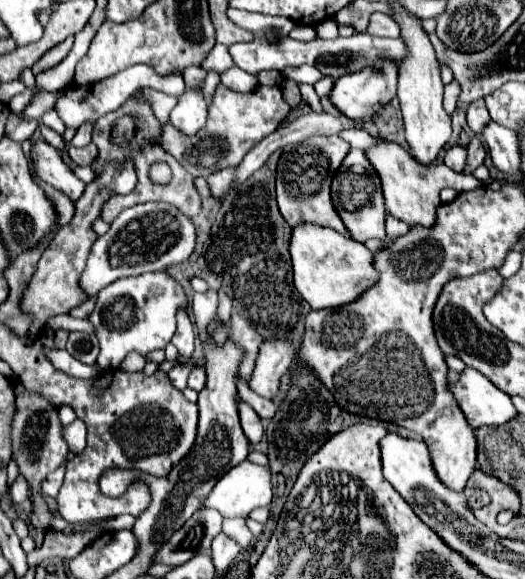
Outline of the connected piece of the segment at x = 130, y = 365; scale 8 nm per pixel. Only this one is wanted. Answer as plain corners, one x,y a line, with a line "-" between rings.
130,353
130,357
126,357
126,359
122,361
120,369
126,369
128,373
132,373
132,371
142,371
144,363
146,363
146,359
144,359
142,355
138,355
138,353

